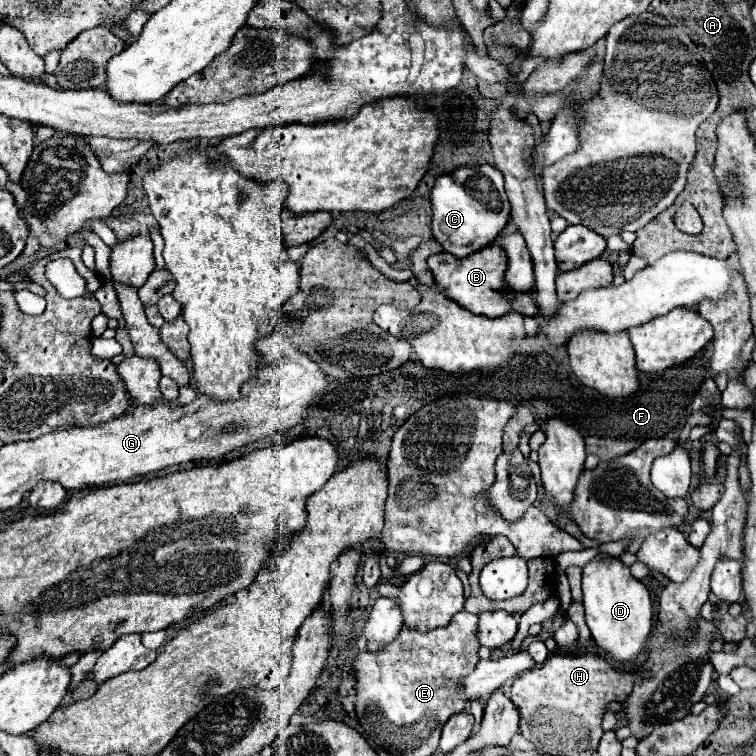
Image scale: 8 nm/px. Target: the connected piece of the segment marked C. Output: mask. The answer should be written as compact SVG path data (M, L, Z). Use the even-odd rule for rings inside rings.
M460 166L450 174L438 176L432 194L432 234L434 240L458 258L488 246L510 218L510 202L504 192L502 174L488 166Z

